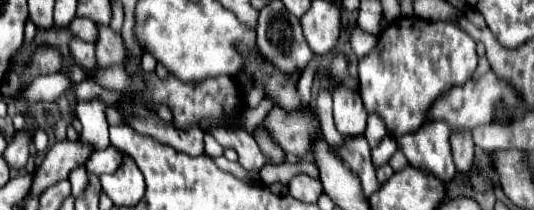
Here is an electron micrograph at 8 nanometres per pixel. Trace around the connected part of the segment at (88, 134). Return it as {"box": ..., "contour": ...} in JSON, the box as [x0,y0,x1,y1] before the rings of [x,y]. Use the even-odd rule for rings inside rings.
{"box":[76,101,110,149],"contour":[[[78,101],[76,105],[76,117],[82,123],[80,141],[94,145],[94,149],[106,149],[110,143],[104,109],[102,101]]]}

